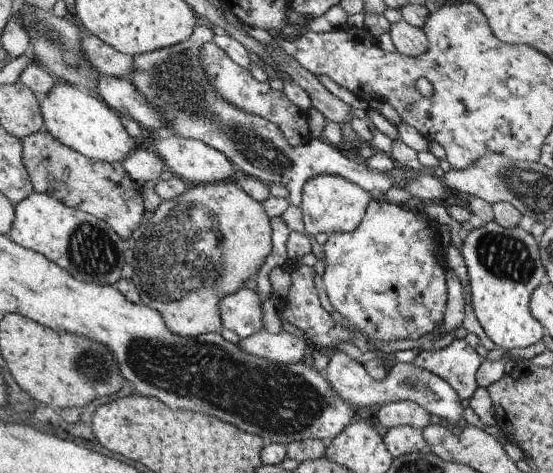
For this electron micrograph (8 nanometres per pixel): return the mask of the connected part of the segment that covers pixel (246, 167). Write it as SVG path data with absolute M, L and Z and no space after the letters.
M196 26L184 42L132 57L133 69L127 78L171 123L170 130L164 128L161 134L198 139L223 152L244 175L259 178L267 184L284 185L289 191L289 202L295 207L301 206L305 182L321 174L341 176L364 190L379 190L382 194L394 186L404 187L406 180L421 175L420 170L398 165L385 172L359 165L332 147L330 142L326 144L320 139L310 139L306 144L292 147L278 125L231 105L215 93L201 61L201 48L212 43L214 35L212 29Z

